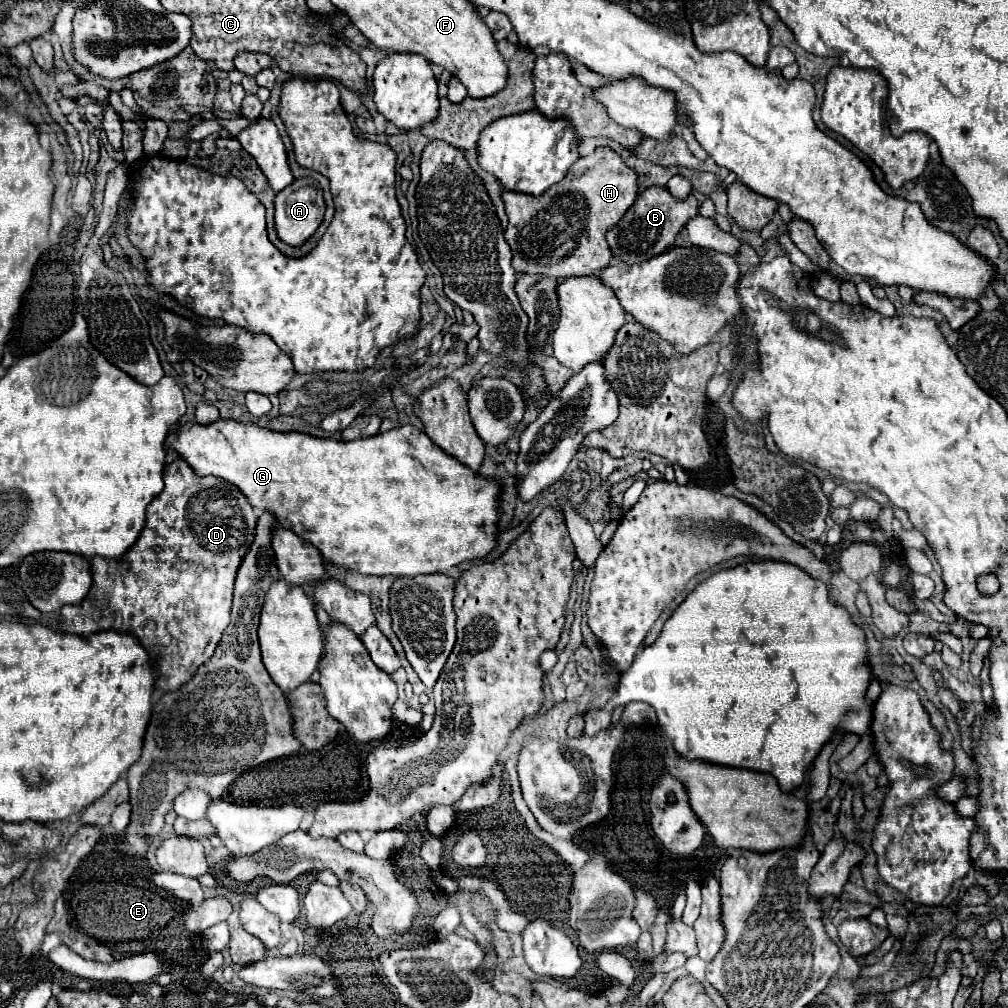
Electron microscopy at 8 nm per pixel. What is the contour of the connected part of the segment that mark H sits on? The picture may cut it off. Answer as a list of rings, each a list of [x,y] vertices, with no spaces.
[[[598,147],[592,155],[578,159],[566,177],[540,197],[502,191],[508,217],[504,237],[512,249],[514,271],[556,279],[596,275],[608,267],[612,259],[608,243],[604,241],[606,231],[632,207],[636,195],[636,173],[628,169],[610,147]]]

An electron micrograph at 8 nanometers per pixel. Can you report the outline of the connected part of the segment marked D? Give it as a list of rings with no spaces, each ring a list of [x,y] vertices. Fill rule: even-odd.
[[[174,459],[164,467],[164,489],[146,509],[146,525],[138,541],[118,559],[92,557],[92,587],[78,607],[62,607],[60,629],[74,635],[90,635],[98,631],[130,631],[142,645],[158,657],[160,677],[156,689],[176,691],[188,683],[196,669],[214,655],[222,631],[230,623],[232,591],[236,571],[248,553],[256,533],[256,515],[242,491],[218,477],[198,477],[182,459]]]

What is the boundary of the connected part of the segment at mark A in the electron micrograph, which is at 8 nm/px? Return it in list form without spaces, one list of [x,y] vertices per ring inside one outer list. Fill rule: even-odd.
[[[296,179],[284,193],[274,199],[276,233],[282,243],[300,247],[314,235],[324,217],[322,189],[314,187],[310,179]]]

